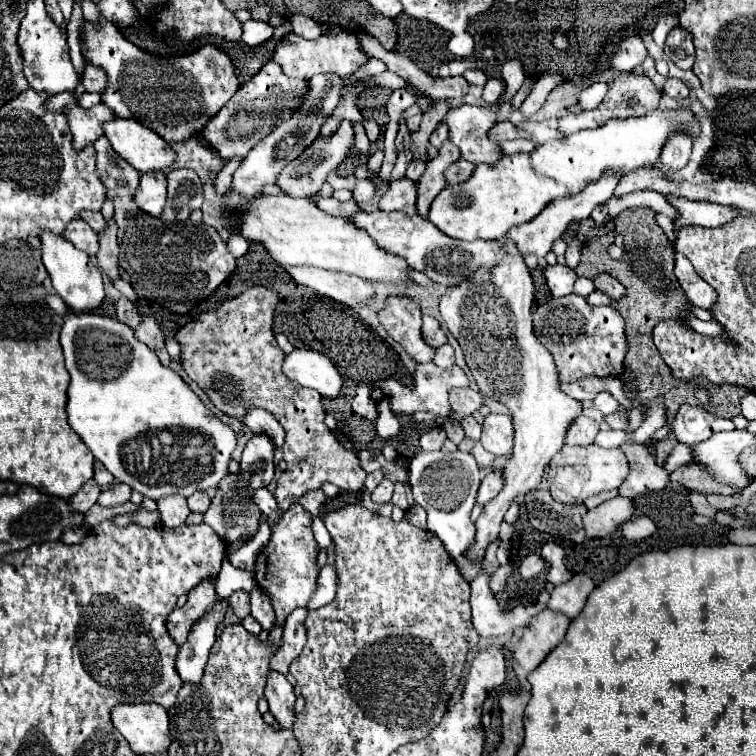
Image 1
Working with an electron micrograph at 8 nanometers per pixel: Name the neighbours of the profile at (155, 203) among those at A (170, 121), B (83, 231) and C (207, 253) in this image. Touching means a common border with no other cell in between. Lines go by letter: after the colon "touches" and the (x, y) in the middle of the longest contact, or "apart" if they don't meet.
A: apart
B: apart
C: touches (137, 205)

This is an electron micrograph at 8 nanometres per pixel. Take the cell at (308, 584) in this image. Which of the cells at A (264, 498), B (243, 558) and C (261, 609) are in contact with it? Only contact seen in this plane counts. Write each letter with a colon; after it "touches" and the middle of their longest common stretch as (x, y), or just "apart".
A: touches (278, 519)
B: touches (263, 548)
C: touches (270, 600)

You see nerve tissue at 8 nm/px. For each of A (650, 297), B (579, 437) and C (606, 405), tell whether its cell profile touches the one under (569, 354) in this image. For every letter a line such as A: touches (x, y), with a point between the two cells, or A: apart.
A: touches (623, 332)
B: apart
C: apart

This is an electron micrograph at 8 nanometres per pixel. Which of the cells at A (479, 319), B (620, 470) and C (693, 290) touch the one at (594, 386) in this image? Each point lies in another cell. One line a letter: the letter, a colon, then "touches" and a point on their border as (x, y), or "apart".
A: touches (568, 395)
B: apart
C: apart

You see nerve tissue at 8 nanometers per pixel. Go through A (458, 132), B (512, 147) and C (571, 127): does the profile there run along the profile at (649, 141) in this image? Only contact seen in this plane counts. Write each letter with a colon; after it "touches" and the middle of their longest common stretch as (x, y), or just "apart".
A: touches (491, 164)
B: touches (521, 152)
C: touches (611, 120)

